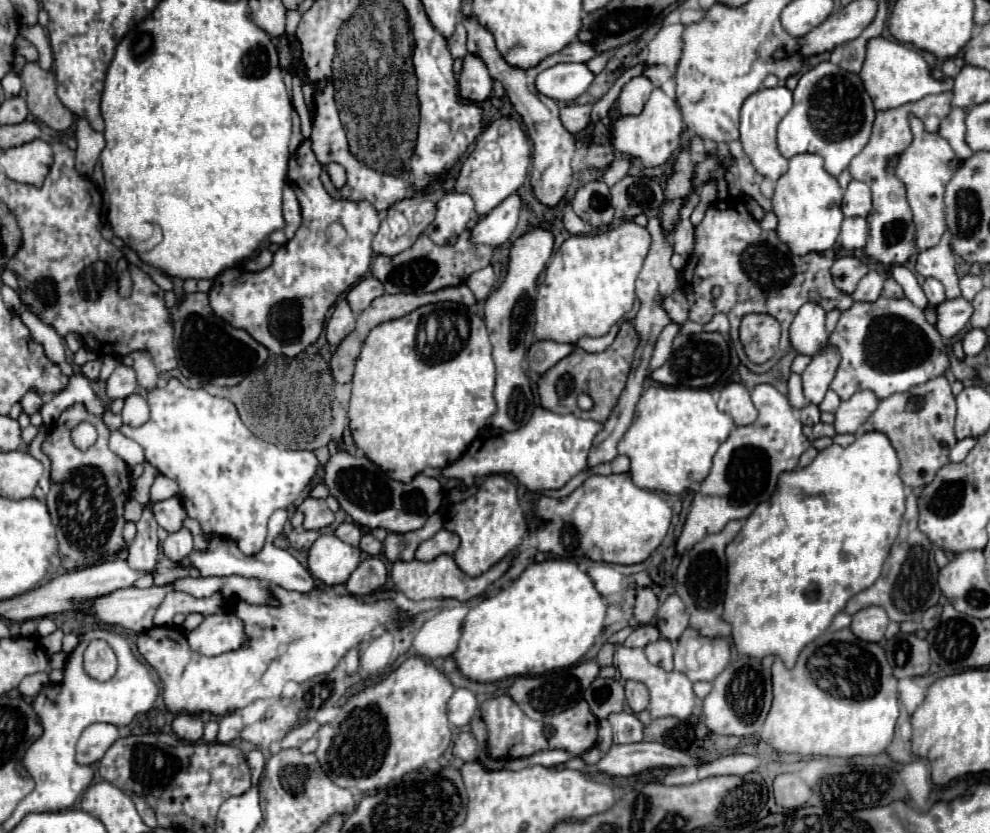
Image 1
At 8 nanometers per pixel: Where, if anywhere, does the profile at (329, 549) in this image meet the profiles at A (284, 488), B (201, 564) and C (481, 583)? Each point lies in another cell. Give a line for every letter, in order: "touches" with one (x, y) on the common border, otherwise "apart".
A: apart
B: touches (310, 572)
C: apart

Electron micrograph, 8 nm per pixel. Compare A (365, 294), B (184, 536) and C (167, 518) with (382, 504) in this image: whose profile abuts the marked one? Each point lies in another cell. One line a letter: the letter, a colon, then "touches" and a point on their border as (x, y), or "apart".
A: apart
B: apart
C: apart

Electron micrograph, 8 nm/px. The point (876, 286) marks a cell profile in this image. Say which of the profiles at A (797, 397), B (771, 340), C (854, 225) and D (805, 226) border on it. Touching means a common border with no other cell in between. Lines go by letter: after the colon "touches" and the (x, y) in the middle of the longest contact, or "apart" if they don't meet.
A: apart
B: apart
C: apart
D: apart

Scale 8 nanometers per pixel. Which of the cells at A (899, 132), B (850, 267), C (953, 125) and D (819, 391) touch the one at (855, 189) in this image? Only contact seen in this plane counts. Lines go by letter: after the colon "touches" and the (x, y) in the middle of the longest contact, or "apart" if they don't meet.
A: touches (870, 191)
B: apart
C: apart
D: apart

